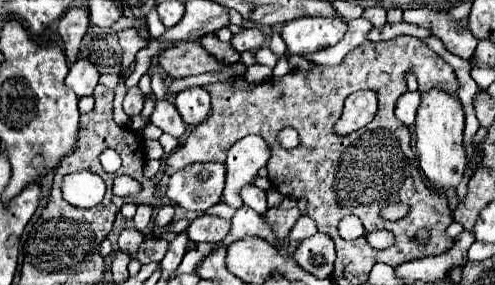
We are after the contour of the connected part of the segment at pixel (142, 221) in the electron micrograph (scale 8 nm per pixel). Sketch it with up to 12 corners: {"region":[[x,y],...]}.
{"region":[[137,205],[133,218],[135,228],[144,233],[148,228],[153,208]]}

